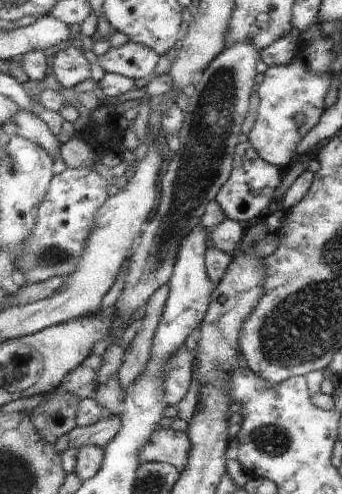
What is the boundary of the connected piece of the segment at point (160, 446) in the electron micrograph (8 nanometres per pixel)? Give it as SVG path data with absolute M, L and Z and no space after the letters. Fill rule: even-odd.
M164 428L155 431L145 449L141 452L141 464L165 462L176 467L181 473L187 469L192 443L187 433L176 429Z

